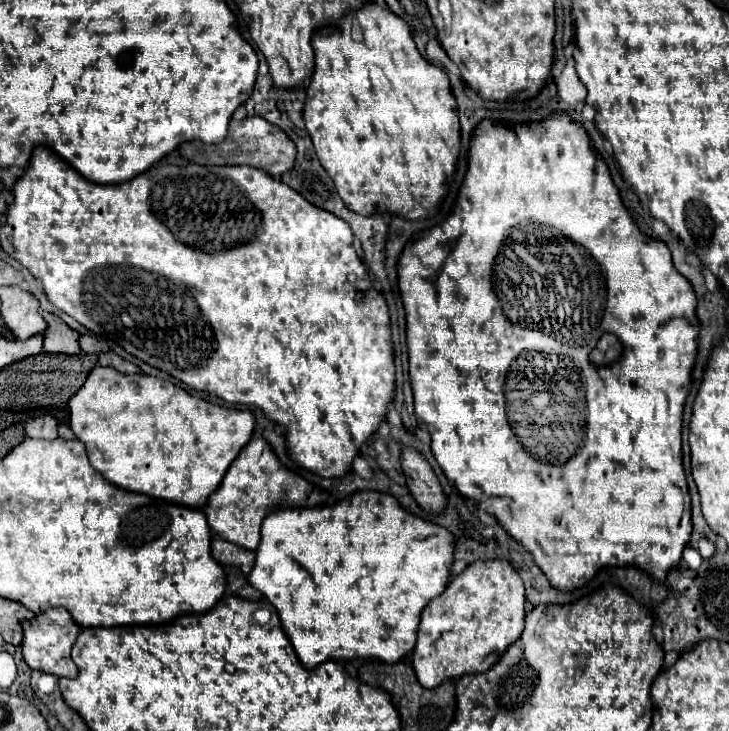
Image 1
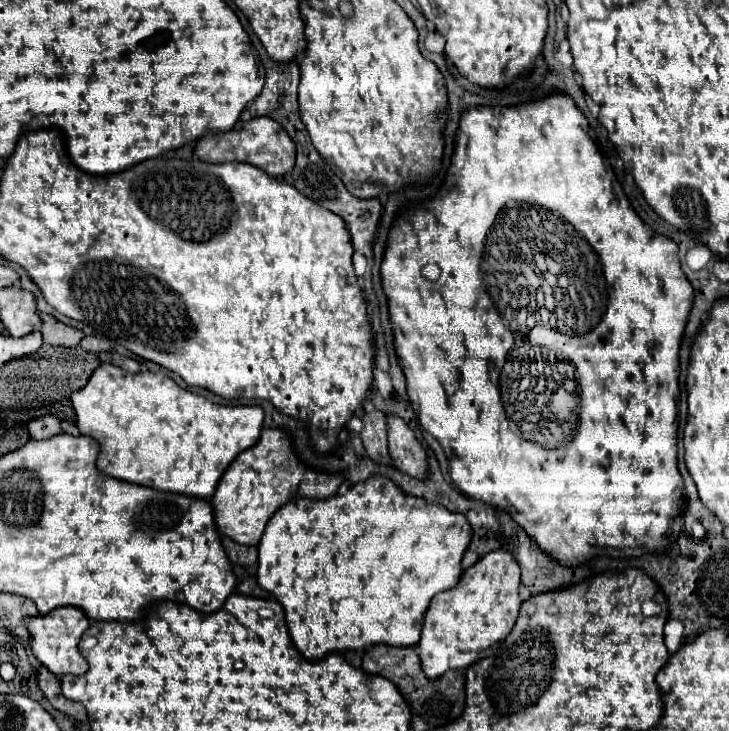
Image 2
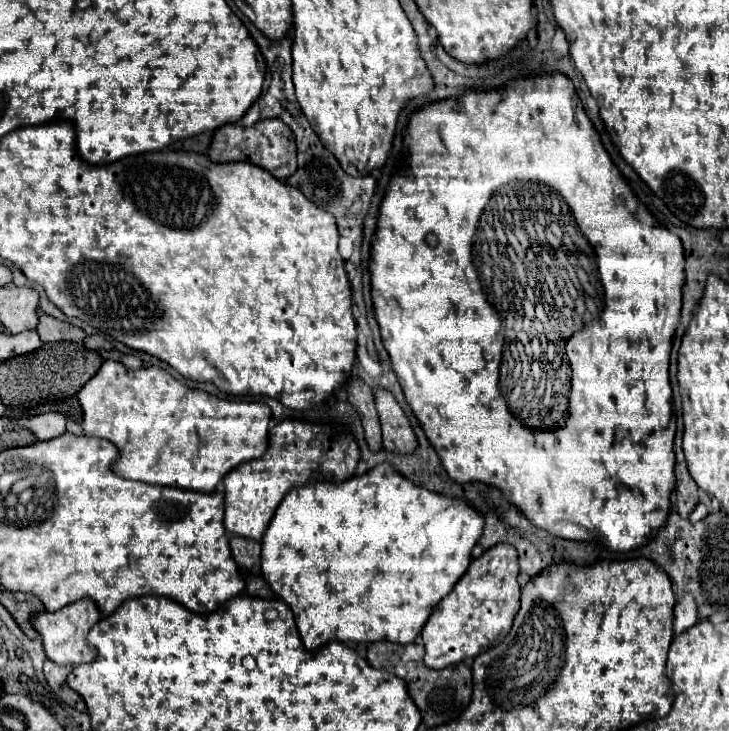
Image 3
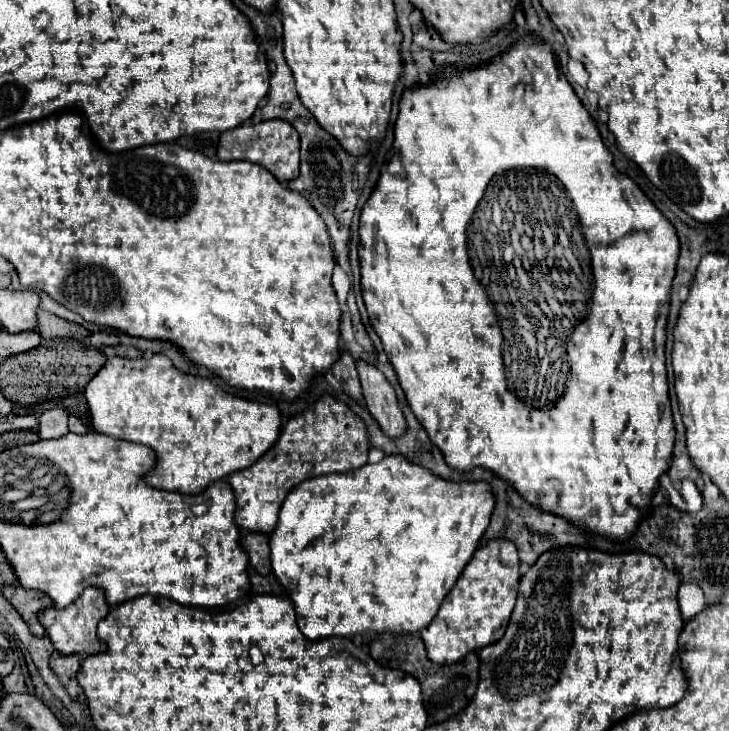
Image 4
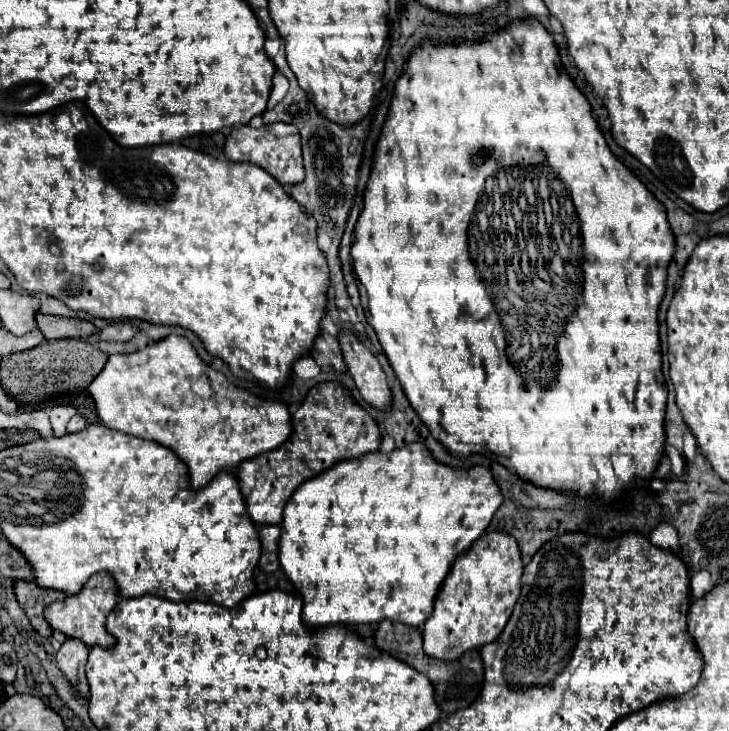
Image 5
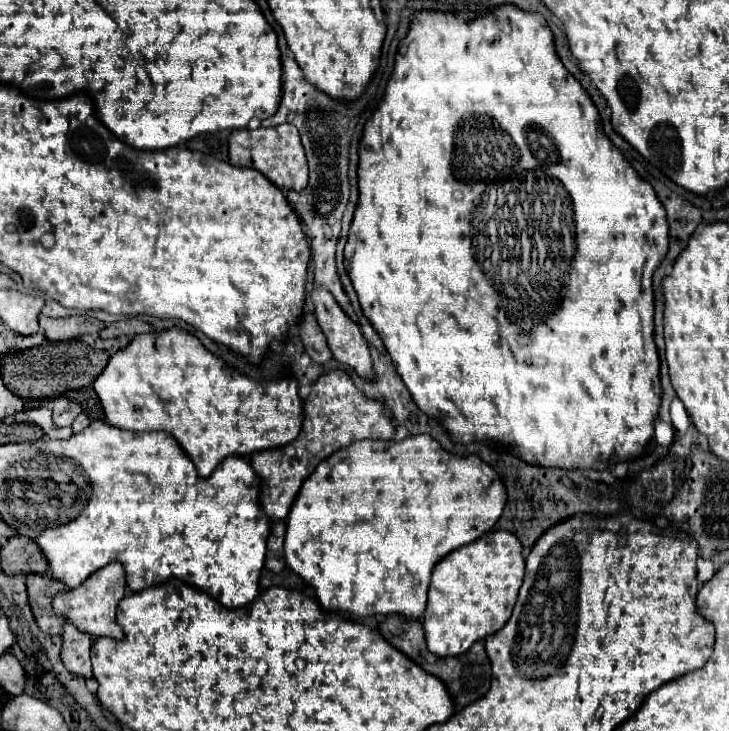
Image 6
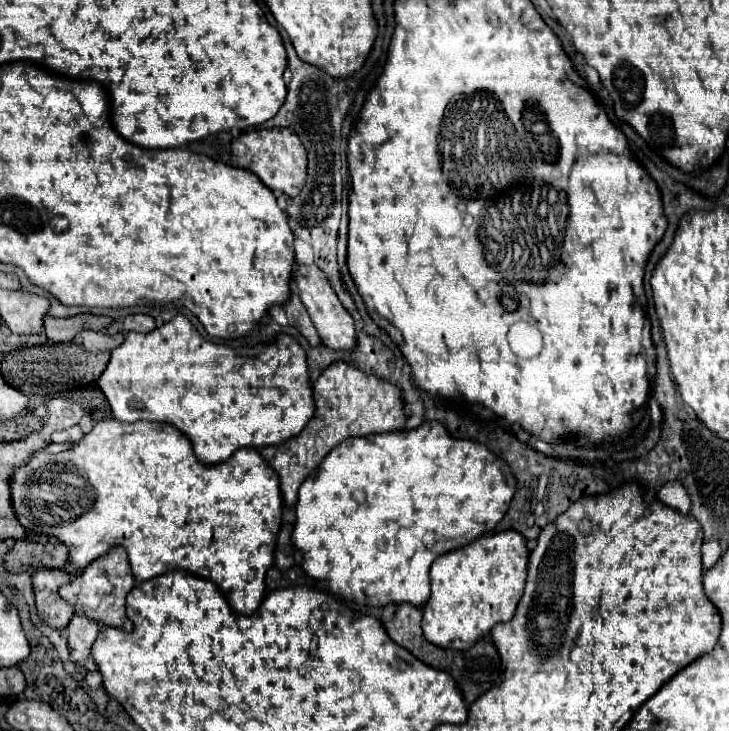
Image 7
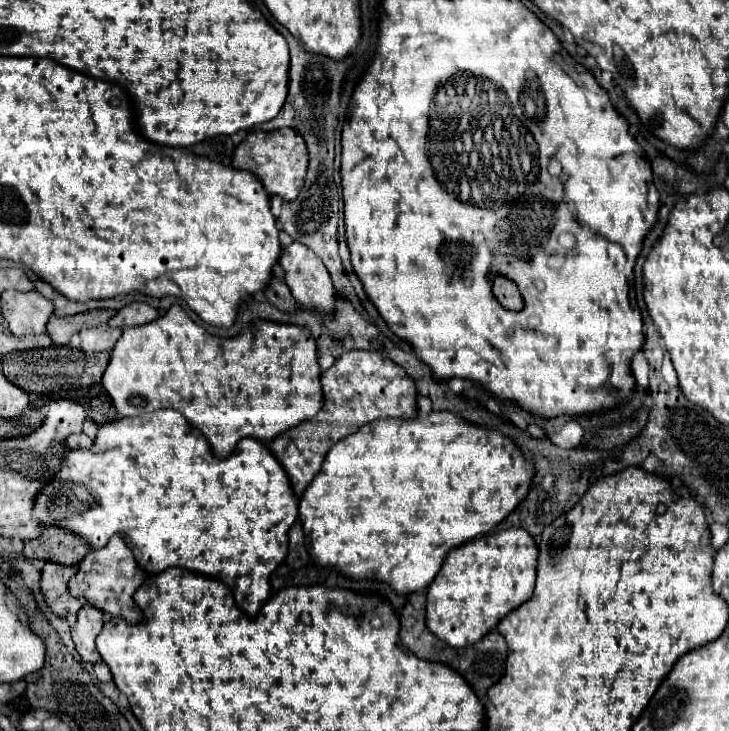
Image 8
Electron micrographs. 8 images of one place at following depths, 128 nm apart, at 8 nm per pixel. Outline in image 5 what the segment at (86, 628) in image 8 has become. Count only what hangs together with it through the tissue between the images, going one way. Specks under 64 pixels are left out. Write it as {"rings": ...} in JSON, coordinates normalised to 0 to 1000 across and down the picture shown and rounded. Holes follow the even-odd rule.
{"rings":[[[91,876],[77,895],[82,919],[93,927],[93,933],[115,955],[121,952],[121,933],[118,933],[118,922],[115,922],[118,903],[121,903],[121,884],[107,876]]]}

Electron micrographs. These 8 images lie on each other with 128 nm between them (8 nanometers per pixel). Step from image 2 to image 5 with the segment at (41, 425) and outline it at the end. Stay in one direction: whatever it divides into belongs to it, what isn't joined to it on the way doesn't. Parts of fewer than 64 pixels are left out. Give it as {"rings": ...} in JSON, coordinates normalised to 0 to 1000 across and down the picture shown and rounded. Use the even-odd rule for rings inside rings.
{"rings":[[[88,553],[73,554],[69,561],[69,580],[74,588],[74,596],[88,596],[91,594],[91,580],[93,575],[104,566],[102,555]]]}

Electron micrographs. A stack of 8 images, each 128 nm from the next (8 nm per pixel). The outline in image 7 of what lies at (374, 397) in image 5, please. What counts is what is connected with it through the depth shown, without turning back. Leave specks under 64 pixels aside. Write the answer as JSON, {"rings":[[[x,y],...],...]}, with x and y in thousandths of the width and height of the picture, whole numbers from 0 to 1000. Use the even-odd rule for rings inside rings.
{"rings":[[[433,361],[428,364],[409,364],[403,367],[403,386],[412,397],[412,410],[417,413],[439,462],[442,471],[450,473],[453,479],[486,479],[491,465],[488,465],[488,449],[486,449],[486,438],[483,432],[472,424],[472,419],[464,413],[464,405],[458,402],[453,386],[447,383],[447,378],[442,375],[442,369],[436,369]]]}

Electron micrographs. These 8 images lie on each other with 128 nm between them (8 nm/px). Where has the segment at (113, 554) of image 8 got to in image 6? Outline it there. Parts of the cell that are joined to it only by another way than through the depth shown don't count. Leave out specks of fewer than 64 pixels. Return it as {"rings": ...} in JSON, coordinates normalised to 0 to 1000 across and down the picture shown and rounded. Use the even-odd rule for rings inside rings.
{"rings":[[[156,769],[156,772],[148,772],[137,780],[132,780],[107,804],[77,813],[74,821],[71,821],[71,832],[74,832],[74,840],[99,851],[110,865],[118,865],[126,873],[148,870],[148,873],[156,873],[156,876],[167,876],[170,865],[159,854],[159,832],[162,832],[162,824],[170,818],[170,813],[173,813],[170,777],[167,777],[165,769]]]}

